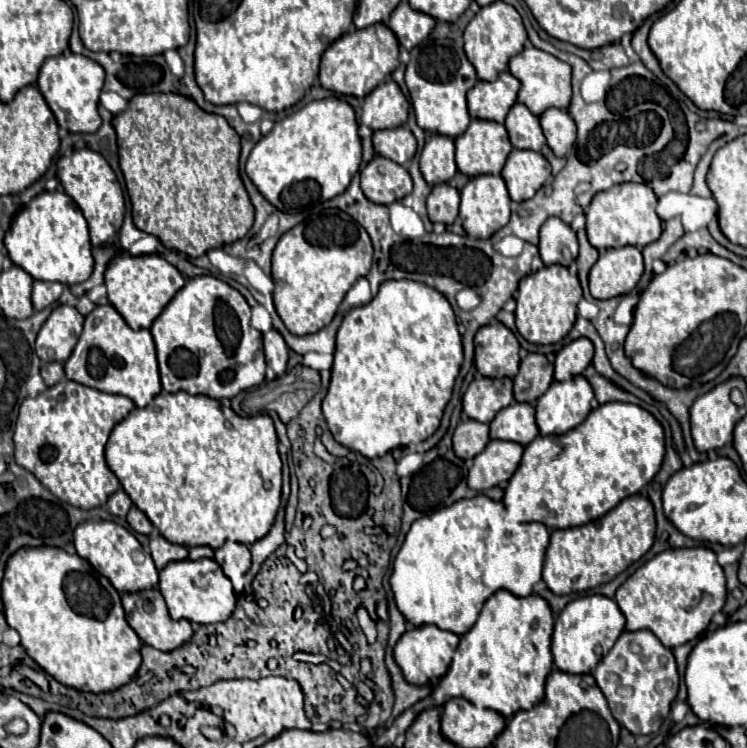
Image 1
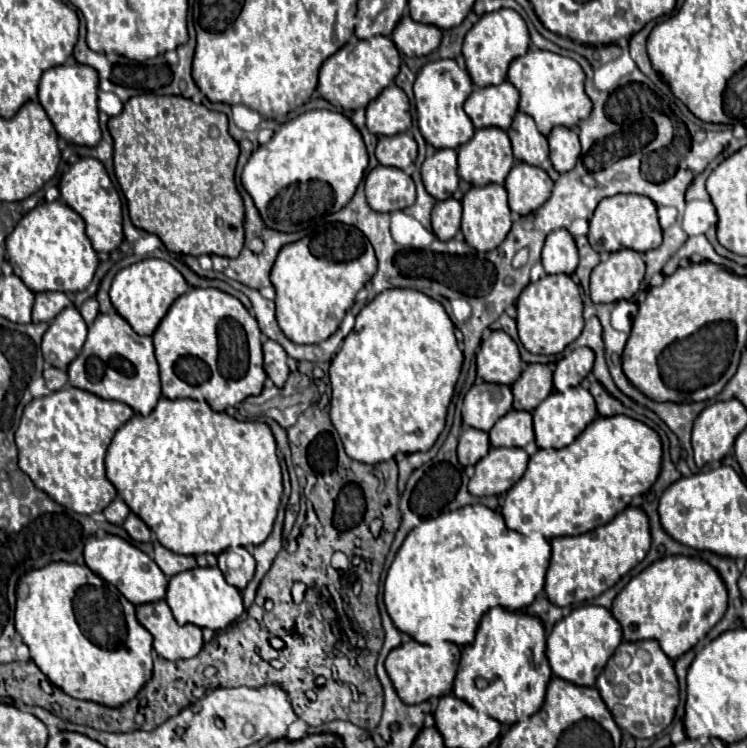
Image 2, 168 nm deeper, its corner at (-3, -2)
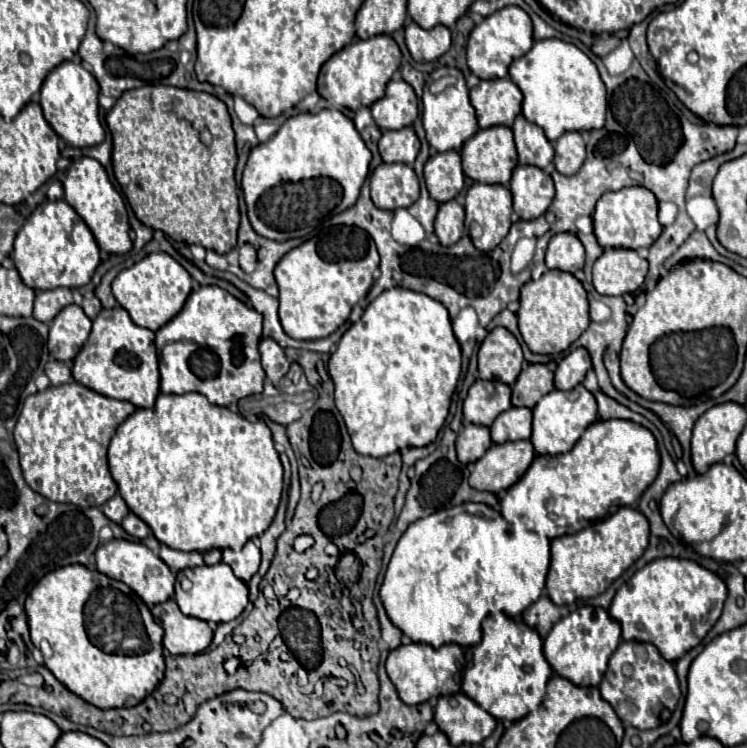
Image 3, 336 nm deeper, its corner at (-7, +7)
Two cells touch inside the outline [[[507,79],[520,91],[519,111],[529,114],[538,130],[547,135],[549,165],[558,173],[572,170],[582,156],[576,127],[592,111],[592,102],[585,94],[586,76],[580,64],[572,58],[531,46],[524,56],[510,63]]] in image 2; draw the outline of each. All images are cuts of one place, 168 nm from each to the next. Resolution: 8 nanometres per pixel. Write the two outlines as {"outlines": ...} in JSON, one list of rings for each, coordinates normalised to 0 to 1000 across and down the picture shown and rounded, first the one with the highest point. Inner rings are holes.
{"outlines":[[[[711,61],[701,75],[689,78],[683,84],[679,106],[696,122],[695,148],[708,152],[726,179],[734,180],[744,168],[770,172],[780,158],[787,158],[793,148],[793,136],[783,126],[783,98],[776,86],[766,78]]],[[[744,168],[732,180],[735,190],[735,221],[747,231],[762,230],[778,210],[778,193],[772,172]]]]}

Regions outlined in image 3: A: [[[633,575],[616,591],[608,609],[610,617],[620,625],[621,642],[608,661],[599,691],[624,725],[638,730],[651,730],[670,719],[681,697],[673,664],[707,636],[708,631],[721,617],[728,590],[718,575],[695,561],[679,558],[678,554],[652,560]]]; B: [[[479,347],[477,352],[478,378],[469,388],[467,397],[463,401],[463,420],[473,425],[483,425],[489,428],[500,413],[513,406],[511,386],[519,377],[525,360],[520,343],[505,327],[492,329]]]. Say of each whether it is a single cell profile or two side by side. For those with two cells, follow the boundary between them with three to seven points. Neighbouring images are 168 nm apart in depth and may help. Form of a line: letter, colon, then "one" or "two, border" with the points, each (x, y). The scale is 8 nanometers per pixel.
A: two, border (621, 640), (651, 642), (669, 662), (673, 663)
B: two, border (478, 378), (498, 380), (510, 386)

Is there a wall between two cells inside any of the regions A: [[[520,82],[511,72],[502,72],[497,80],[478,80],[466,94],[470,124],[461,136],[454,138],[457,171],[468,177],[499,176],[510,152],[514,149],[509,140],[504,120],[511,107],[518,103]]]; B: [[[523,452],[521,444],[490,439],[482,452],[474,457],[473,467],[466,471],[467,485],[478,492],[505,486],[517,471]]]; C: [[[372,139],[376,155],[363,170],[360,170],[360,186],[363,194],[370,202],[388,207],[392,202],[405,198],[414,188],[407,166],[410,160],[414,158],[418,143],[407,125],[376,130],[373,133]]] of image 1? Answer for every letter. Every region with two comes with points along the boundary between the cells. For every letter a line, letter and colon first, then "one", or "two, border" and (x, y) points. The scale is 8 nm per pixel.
A: two, border (470, 119), (490, 119), (503, 123)
B: one
C: two, border (376, 155), (388, 157), (406, 167)

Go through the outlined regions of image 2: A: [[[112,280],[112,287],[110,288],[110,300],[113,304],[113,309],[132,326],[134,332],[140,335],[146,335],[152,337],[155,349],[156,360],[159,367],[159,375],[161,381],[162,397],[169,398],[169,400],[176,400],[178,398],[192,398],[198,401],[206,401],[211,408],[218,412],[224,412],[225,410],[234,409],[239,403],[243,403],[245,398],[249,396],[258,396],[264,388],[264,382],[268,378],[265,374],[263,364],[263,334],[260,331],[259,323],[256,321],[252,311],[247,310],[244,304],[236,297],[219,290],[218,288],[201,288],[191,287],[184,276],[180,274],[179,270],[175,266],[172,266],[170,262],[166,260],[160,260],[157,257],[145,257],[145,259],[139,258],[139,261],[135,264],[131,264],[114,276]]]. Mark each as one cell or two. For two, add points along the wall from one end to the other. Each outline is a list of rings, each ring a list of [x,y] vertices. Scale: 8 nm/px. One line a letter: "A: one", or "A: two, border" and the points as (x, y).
A: two, border (191, 287), (184, 291), (169, 306), (151, 334), (152, 336)

